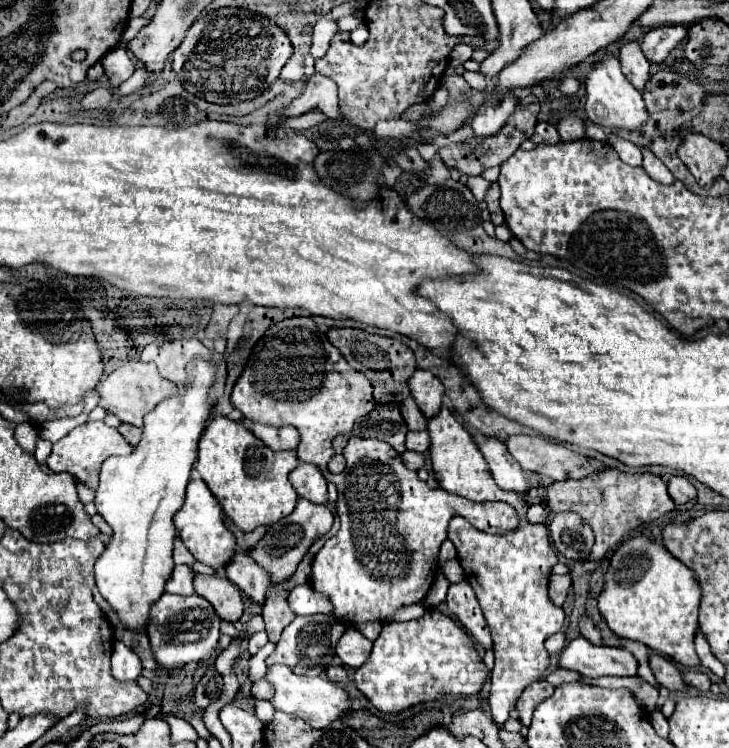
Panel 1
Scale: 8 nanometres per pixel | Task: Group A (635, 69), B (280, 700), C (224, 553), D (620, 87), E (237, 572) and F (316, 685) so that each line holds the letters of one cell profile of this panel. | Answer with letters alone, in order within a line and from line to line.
A
B F
C
D
E

